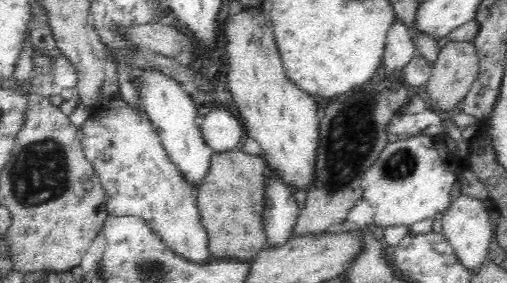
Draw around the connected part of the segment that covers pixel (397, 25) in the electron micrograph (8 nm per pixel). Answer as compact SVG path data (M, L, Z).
M397 18L387 29L383 68L387 72L400 71L415 54L410 30Z

